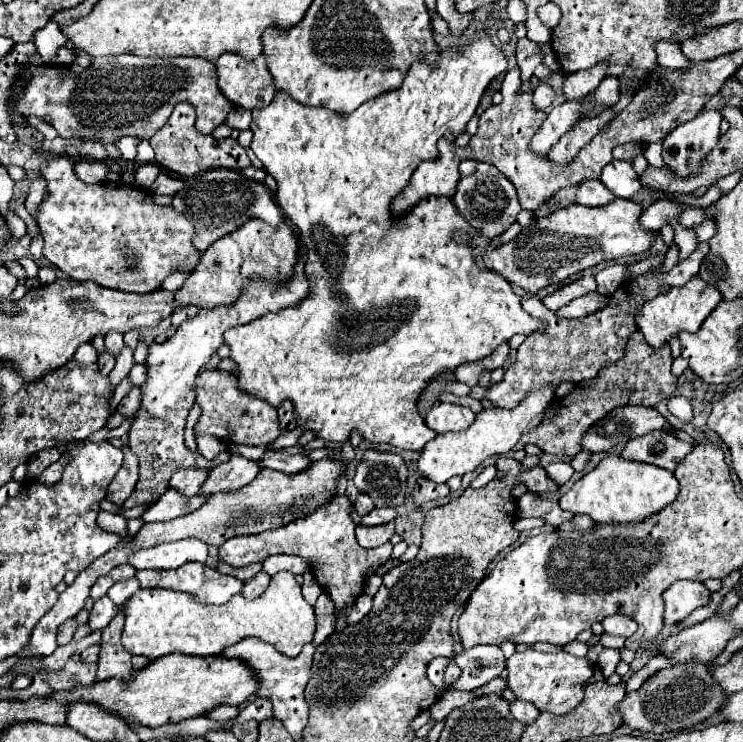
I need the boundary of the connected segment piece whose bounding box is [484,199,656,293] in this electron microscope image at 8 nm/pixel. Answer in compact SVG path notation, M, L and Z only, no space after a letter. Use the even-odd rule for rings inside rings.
M616 199L604 207L562 207L550 217L534 219L518 237L490 251L484 257L484 265L526 293L538 293L540 289L562 283L602 261L646 253L652 247L656 233L640 227L640 211L644 211L644 207L630 199Z

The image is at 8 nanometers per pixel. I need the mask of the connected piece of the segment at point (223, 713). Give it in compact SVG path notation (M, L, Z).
M220 705L220 707L212 709L210 713L206 713L206 717L210 717L210 719L214 719L214 721L224 723L224 721L232 721L232 719L236 719L236 717L238 717L238 713L240 713L240 709L238 709L238 707L232 707L232 705Z

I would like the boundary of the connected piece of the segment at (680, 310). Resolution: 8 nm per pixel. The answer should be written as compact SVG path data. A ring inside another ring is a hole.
M694 277L684 287L672 287L668 293L660 293L652 301L644 303L640 317L636 317L636 325L644 333L646 341L658 349L664 343L668 343L672 337L676 337L680 331L696 333L704 323L704 319L718 307L720 301L722 301L720 291Z

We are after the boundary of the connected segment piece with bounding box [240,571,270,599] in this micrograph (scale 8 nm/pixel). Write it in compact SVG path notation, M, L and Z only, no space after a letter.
M260 571L260 573L256 573L250 581L244 583L244 591L240 591L240 593L242 593L244 597L248 597L248 599L256 599L260 593L264 593L268 581L270 581L270 575L264 573L264 571Z

